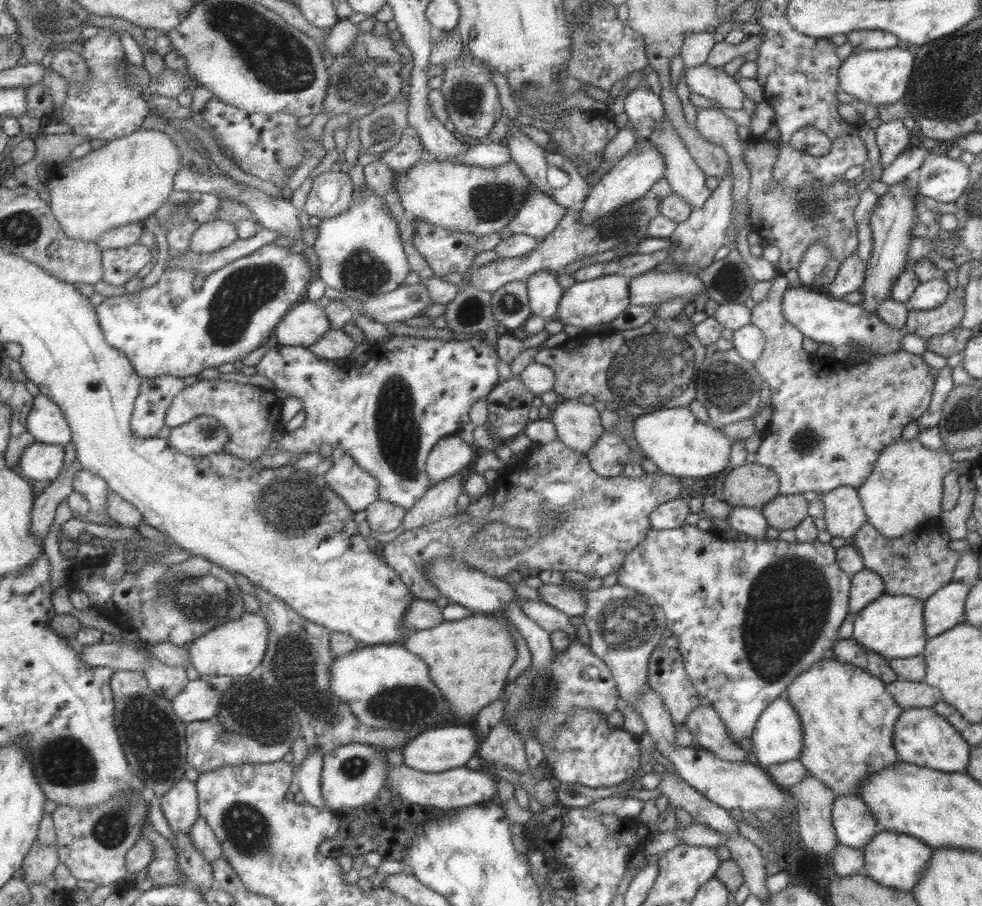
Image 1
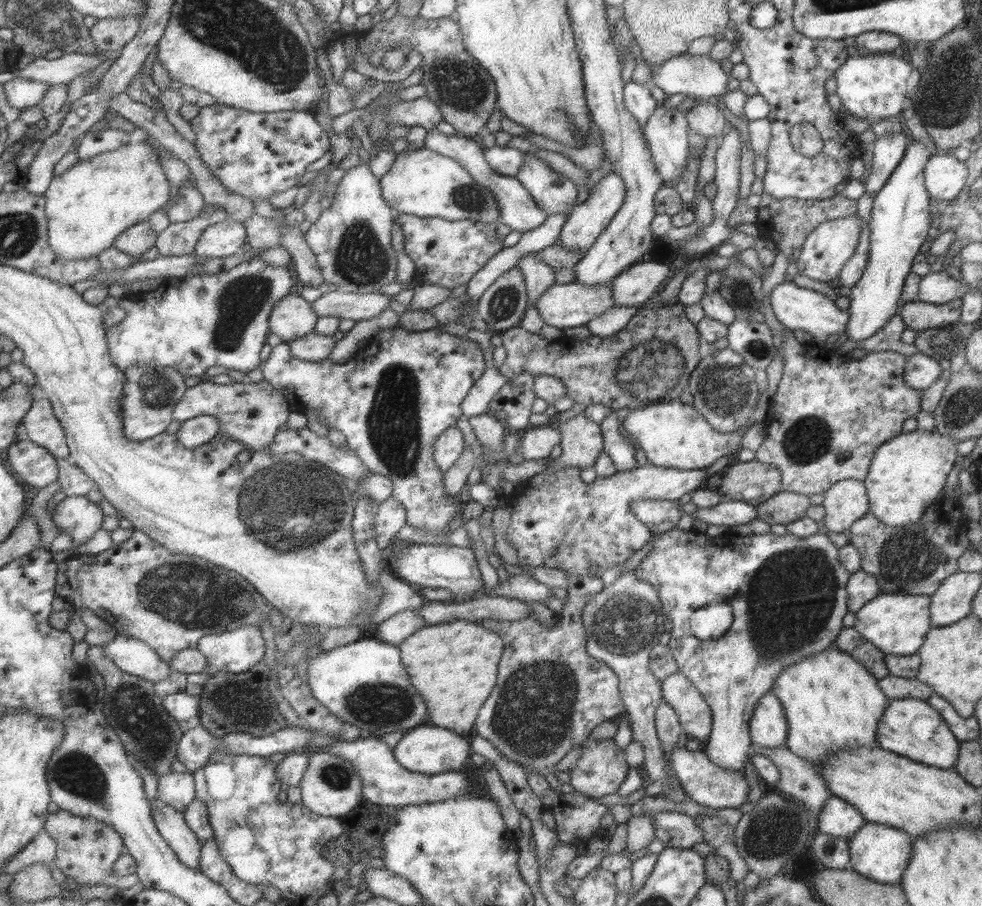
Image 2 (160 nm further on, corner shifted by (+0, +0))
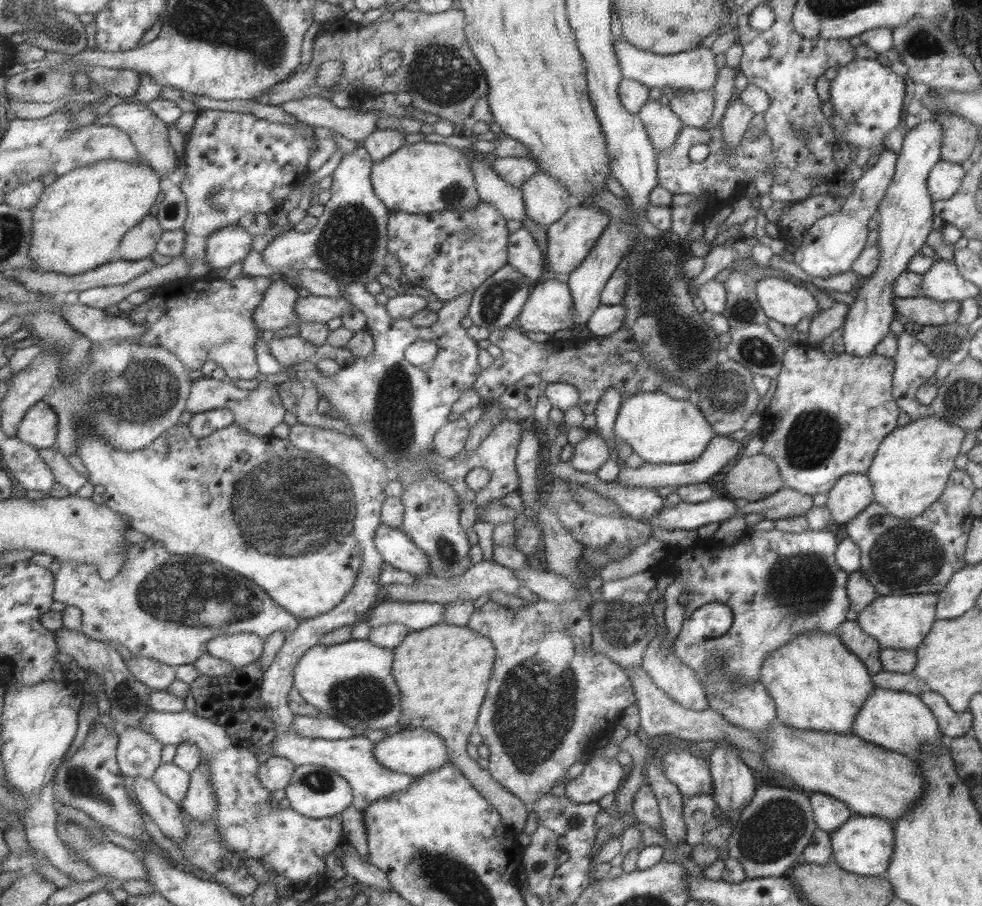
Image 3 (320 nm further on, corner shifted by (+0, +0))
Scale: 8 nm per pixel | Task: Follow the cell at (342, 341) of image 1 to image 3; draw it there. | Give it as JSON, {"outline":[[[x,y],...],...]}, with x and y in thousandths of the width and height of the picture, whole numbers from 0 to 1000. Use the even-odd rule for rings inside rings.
{"outline":[[[304,370],[286,373],[277,372],[273,381],[278,393],[288,404],[297,404],[298,402],[313,398],[319,393],[323,384],[316,377],[311,377]]]}

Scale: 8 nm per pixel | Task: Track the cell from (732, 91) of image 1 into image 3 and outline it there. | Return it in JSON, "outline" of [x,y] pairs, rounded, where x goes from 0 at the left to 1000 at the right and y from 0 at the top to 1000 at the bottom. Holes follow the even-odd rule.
{"outline":[[[623,41],[626,65],[634,87],[647,88],[660,98],[680,96],[686,102],[726,98],[731,77],[728,74],[728,62],[722,53],[710,51],[708,54],[675,62],[651,55],[630,43],[630,41]]]}

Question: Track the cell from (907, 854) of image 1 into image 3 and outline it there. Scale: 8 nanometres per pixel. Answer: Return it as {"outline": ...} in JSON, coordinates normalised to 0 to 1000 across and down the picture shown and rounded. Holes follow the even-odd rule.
{"outline":[[[869,897],[843,922],[847,949],[854,958],[875,967],[899,967],[909,934],[909,913],[905,905]]]}

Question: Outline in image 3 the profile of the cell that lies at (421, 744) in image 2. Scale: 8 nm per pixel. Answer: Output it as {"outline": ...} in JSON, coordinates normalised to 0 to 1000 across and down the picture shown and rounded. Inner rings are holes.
{"outline":[[[431,802],[410,804],[398,812],[384,813],[379,823],[379,833],[390,848],[416,857],[427,857],[457,842],[450,815]]]}

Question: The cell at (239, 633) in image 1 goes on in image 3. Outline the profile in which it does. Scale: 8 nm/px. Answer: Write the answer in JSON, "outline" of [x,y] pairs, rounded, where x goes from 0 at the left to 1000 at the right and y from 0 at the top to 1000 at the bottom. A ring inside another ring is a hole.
{"outline":[[[257,698],[239,702],[221,702],[212,711],[212,722],[235,731],[241,740],[262,732],[269,722],[271,705]]]}

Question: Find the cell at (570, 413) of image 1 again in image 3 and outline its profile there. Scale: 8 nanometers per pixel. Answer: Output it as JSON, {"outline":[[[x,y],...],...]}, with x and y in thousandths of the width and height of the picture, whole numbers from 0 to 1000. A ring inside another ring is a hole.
{"outline":[[[606,475],[599,476],[584,494],[582,504],[578,510],[586,519],[596,523],[608,521],[612,513],[622,506],[619,490]]]}

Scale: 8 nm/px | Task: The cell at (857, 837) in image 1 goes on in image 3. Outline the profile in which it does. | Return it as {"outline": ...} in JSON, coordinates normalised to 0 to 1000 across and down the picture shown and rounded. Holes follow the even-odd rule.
{"outline":[[[823,875],[831,914],[845,919],[869,898],[868,894],[854,883],[839,875]]]}

